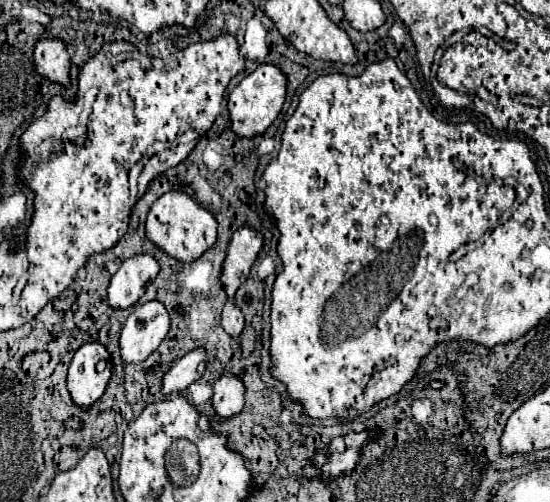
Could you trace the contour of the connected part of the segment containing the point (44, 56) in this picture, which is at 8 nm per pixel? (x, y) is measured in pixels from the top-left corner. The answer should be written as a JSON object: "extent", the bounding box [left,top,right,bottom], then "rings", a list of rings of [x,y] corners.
{"extent":[34,37,70,85],"rings":[[[58,37],[54,39],[38,39],[34,47],[34,63],[42,77],[68,85],[68,71],[70,71],[70,57],[66,51],[66,43]]]}

